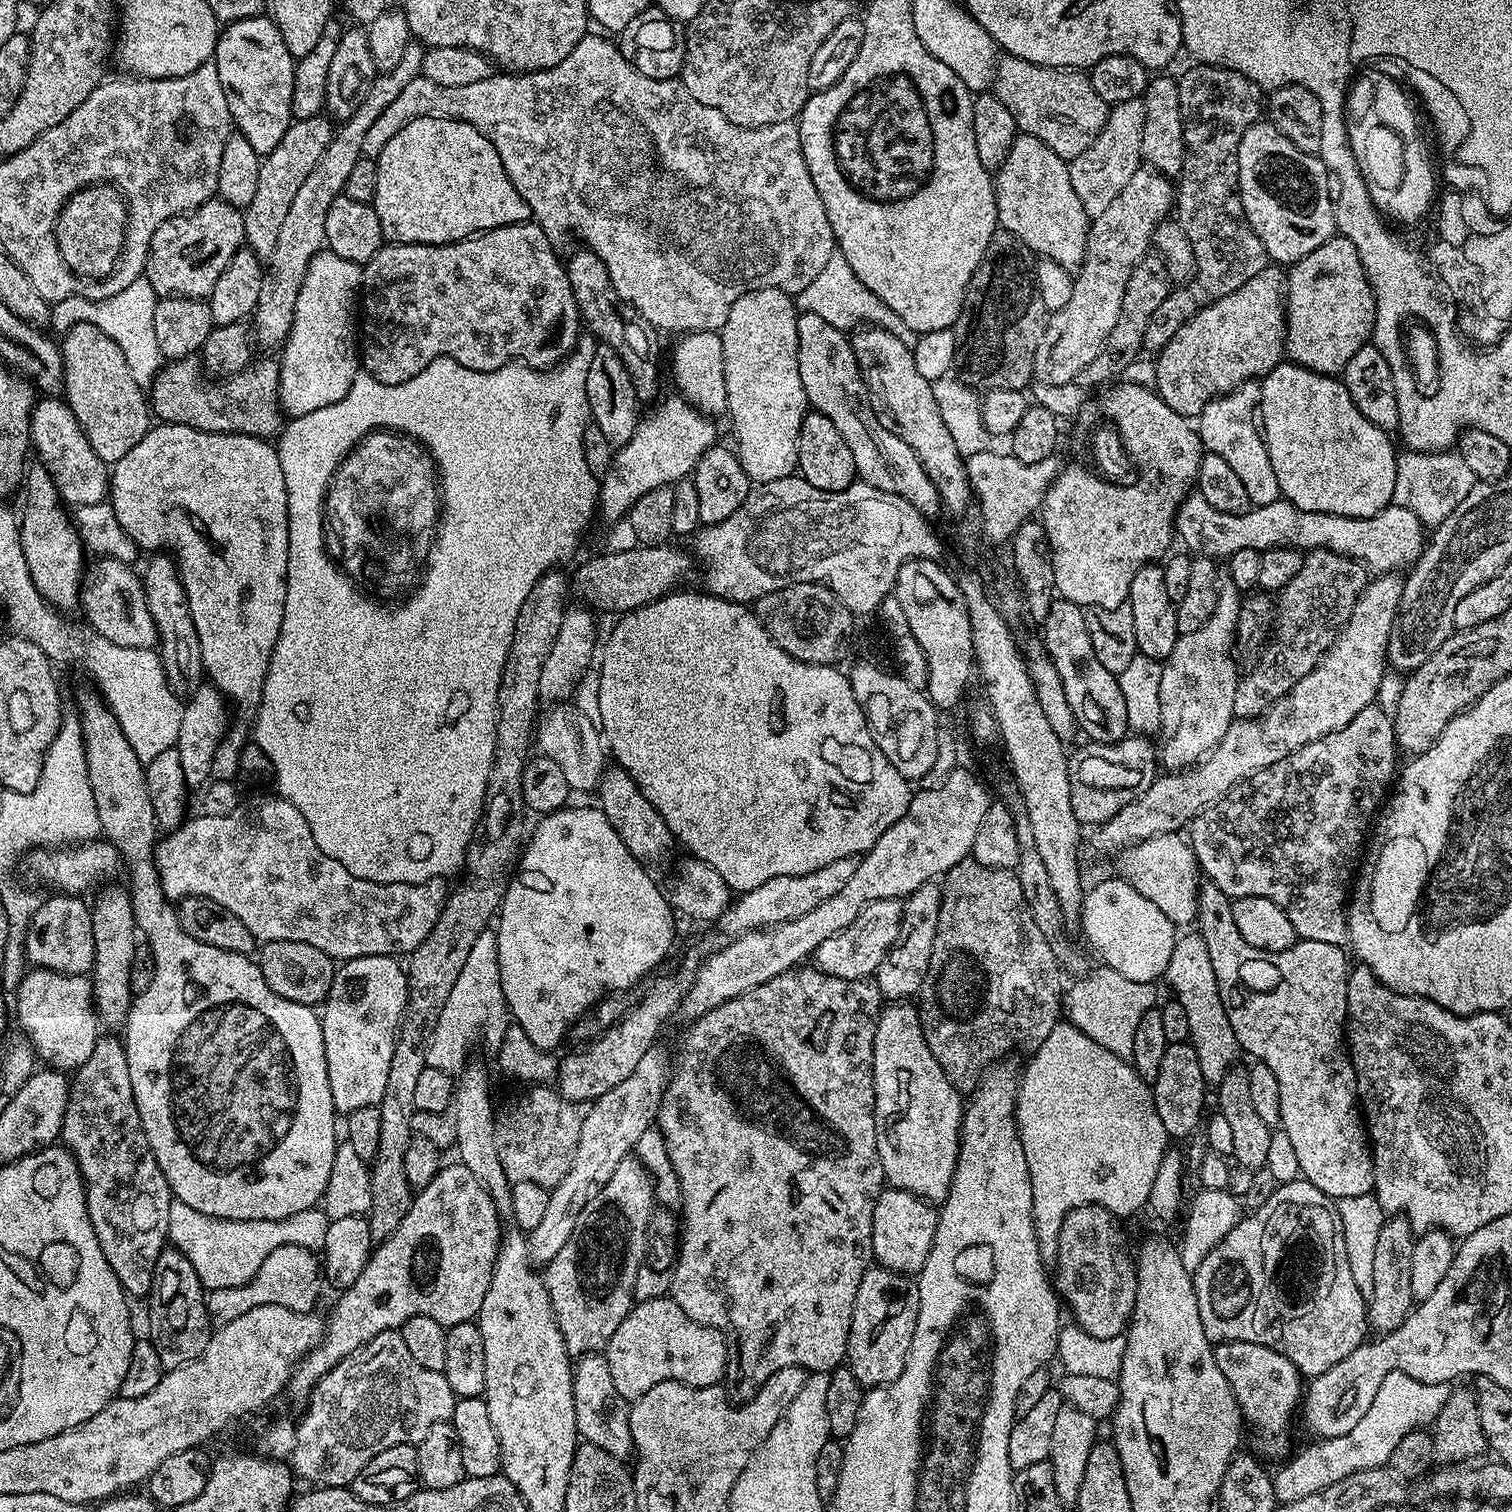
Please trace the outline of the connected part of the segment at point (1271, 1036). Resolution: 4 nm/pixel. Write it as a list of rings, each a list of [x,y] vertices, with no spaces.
[[[1211,882],[1201,883],[1196,893],[1194,928],[1200,931],[1197,932],[1198,939],[1206,942],[1210,966],[1214,966],[1214,978],[1218,978],[1218,994],[1226,1010],[1226,1018],[1230,1018],[1237,1045],[1243,1051],[1245,1048],[1253,1056],[1253,1061],[1270,1066],[1274,1078],[1278,1078],[1278,1090],[1282,1094],[1280,1128],[1284,1129],[1294,1146],[1299,1175],[1318,1186],[1325,1198],[1336,1202],[1342,1198],[1369,1195],[1374,1189],[1372,1149],[1358,1111],[1356,1075],[1346,1047],[1350,963],[1345,949],[1330,942],[1297,939],[1296,945],[1281,952],[1258,950],[1250,946],[1242,934],[1238,934],[1238,926],[1234,926],[1232,900]]]

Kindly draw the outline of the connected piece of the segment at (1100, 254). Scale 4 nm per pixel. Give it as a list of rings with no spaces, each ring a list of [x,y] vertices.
[[[1141,166],[1136,169],[1130,182],[1126,182],[1126,186],[1122,186],[1122,194],[1118,194],[1118,198],[1114,198],[1114,202],[1110,202],[1110,206],[1106,206],[1106,210],[1102,210],[1102,214],[1098,214],[1089,223],[1088,245],[1084,262],[1072,281],[1074,294],[1070,294],[1070,302],[1066,302],[1066,306],[1062,306],[1062,310],[1049,315],[1048,325],[1042,334],[1042,342],[1038,342],[1038,350],[1034,354],[1032,375],[1039,383],[1050,386],[1071,384],[1083,368],[1090,366],[1090,362],[1094,362],[1094,358],[1098,358],[1106,338],[1110,338],[1110,330],[1114,330],[1120,317],[1122,294],[1126,294],[1126,282],[1130,282],[1130,274],[1134,270],[1134,266],[1138,266],[1142,257],[1149,255],[1150,249],[1153,247],[1152,231],[1166,219],[1173,208],[1173,181],[1157,172],[1155,168]]]

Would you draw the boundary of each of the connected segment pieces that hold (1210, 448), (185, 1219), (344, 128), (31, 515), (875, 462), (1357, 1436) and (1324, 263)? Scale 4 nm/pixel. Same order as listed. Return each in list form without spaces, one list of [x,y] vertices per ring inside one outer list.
[[[1249,382],[1238,386],[1234,391],[1211,400],[1202,409],[1198,417],[1198,435],[1203,451],[1213,452],[1224,459],[1234,469],[1234,474],[1238,474],[1252,505],[1261,508],[1281,499],[1281,494],[1278,477],[1274,475],[1274,466],[1270,466],[1270,454],[1258,427],[1259,406],[1259,383]]]
[[[173,1199],[170,1206],[168,1238],[171,1247],[186,1254],[186,1258],[190,1258],[190,1266],[194,1266],[194,1270],[200,1281],[203,1282],[205,1289],[211,1290],[249,1284],[254,1278],[254,1274],[258,1274],[258,1268],[262,1266],[262,1262],[266,1262],[266,1258],[271,1252],[278,1250],[278,1246],[323,1249],[326,1242],[328,1221],[328,1216],[319,1207],[304,1210],[290,1218],[282,1218],[281,1220],[223,1220],[206,1214],[198,1214],[198,1210],[190,1210],[190,1206],[186,1206],[181,1200]]]
[[[409,42],[398,66],[394,66],[394,70],[377,75],[374,86],[370,86],[370,94],[366,94],[366,102],[362,102],[362,106],[358,106],[358,110],[354,110],[354,114],[350,114],[350,118],[335,129],[330,146],[326,146],[322,158],[318,158],[318,166],[314,166],[306,182],[298,186],[298,195],[294,197],[294,203],[290,205],[286,219],[282,221],[278,243],[274,245],[274,254],[266,261],[262,290],[258,293],[258,306],[254,313],[254,339],[261,349],[279,349],[288,339],[306,270],[314,254],[322,251],[326,244],[324,231],[330,202],[341,196],[346,186],[346,178],[350,178],[350,170],[354,170],[354,166],[364,156],[362,138],[366,138],[370,126],[382,115],[382,110],[386,110],[386,106],[390,106],[390,102],[394,102],[394,98],[402,94],[409,82],[414,82],[414,78],[421,76],[425,51],[425,45]]]
[[[41,464],[29,467],[24,479],[25,490],[27,505],[24,508],[24,516],[22,512],[20,518],[20,541],[30,576],[39,592],[52,607],[67,612],[66,610],[79,605],[82,596],[86,572],[86,564],[84,568],[86,550],[83,541],[69,513],[67,516],[64,512],[65,507],[46,467]]]
[[[800,312],[796,321],[798,374],[802,374],[806,398],[809,405],[830,418],[830,422],[838,426],[838,434],[846,438],[846,446],[850,446],[850,454],[854,454],[857,477],[878,490],[886,490],[886,494],[906,498],[906,502],[918,509],[920,515],[935,518],[942,512],[938,490],[934,482],[930,482],[926,470],[922,470],[914,450],[910,450],[910,446],[906,446],[906,442],[902,442],[891,428],[882,426],[876,417],[868,388],[864,385],[864,373],[854,358],[851,339],[817,314]]]
[[[1401,1372],[1386,1374],[1386,1378],[1382,1378],[1382,1386],[1378,1386],[1378,1394],[1374,1394],[1374,1402],[1370,1402],[1366,1415],[1355,1424],[1354,1430],[1329,1440],[1312,1442],[1316,1444],[1310,1445],[1296,1457],[1293,1455],[1287,1461],[1289,1464],[1280,1473],[1275,1473],[1277,1501],[1300,1500],[1315,1492],[1323,1492],[1325,1488],[1334,1486],[1334,1482],[1355,1472],[1385,1467],[1390,1454],[1394,1454],[1394,1446],[1398,1446],[1406,1434],[1435,1421],[1448,1394],[1449,1389],[1442,1384],[1418,1382],[1418,1378],[1410,1378],[1410,1374]]]
[[[1334,235],[1318,246],[1306,258],[1296,261],[1286,272],[1286,315],[1284,317],[1284,351],[1293,364],[1300,364],[1323,376],[1343,373],[1346,362],[1354,358],[1357,350],[1372,339],[1376,303],[1362,258],[1354,250],[1354,242],[1342,235]]]

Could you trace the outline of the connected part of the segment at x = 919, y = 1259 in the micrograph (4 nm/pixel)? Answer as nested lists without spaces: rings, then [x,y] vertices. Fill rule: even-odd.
[[[891,1186],[885,1187],[872,1211],[872,1255],[875,1263],[879,1267],[889,1268],[891,1272],[919,1273],[920,1267],[926,1262],[926,1254],[930,1254],[932,1249],[937,1215],[937,1209],[929,1201]]]

